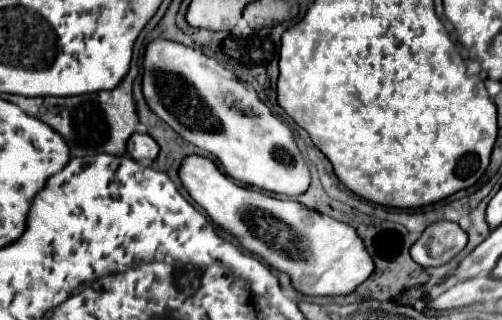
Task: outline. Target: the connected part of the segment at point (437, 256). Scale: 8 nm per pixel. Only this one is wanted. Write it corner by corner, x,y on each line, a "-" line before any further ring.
434,222
412,244
410,254
422,268
442,266
464,250
468,238
456,222

